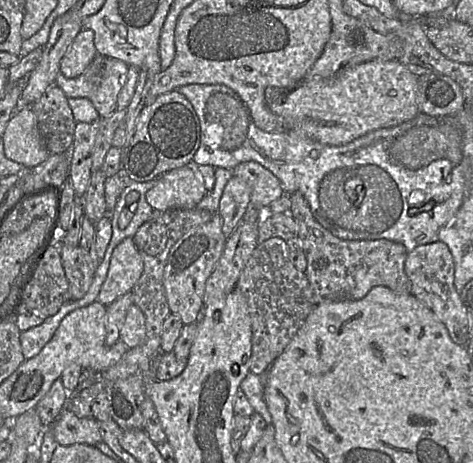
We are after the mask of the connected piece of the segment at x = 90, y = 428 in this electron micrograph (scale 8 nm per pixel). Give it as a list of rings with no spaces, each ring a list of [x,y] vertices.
[[[68,409],[59,414],[51,430],[59,446],[86,444],[96,447],[101,441],[97,420],[77,417]]]

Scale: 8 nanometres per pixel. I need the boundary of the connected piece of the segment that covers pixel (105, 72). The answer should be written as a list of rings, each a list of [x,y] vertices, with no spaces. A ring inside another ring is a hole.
[[[97,54],[89,65],[89,67],[76,78],[66,78],[64,75],[58,73],[55,86],[62,89],[68,98],[86,98],[89,99],[101,118],[107,117],[115,112],[117,109],[117,98],[123,88],[129,65],[123,61],[109,58]]]

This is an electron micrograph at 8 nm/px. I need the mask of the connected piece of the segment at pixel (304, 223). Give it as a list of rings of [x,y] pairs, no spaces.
[[[300,192],[290,195],[289,213],[298,224],[296,237],[307,258],[305,275],[317,303],[360,300],[375,286],[384,286],[400,294],[410,294],[411,284],[405,273],[408,251],[398,242],[386,239],[343,240],[325,229],[313,216]]]

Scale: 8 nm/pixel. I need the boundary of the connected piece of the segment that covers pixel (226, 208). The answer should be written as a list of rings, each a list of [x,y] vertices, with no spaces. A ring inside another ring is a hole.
[[[232,177],[224,188],[217,213],[222,231],[228,237],[251,205],[251,185],[242,178]]]

